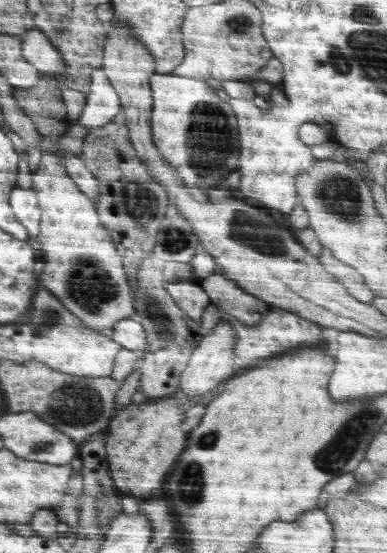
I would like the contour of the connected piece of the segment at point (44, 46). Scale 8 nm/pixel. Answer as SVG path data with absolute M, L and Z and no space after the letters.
M33 29L21 36L23 36L23 57L35 67L39 67L39 71L55 75L67 67L65 59L61 57L63 51L59 51L59 47L55 47L55 43L43 31Z

